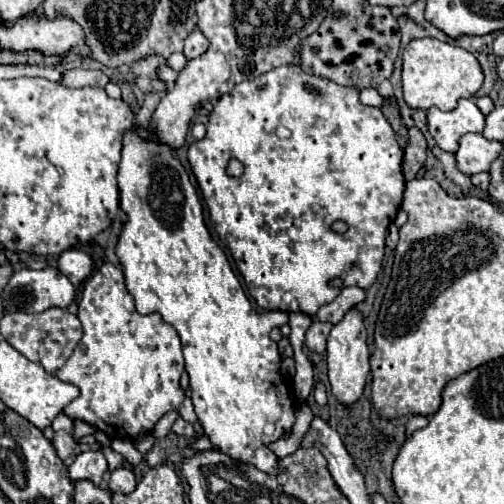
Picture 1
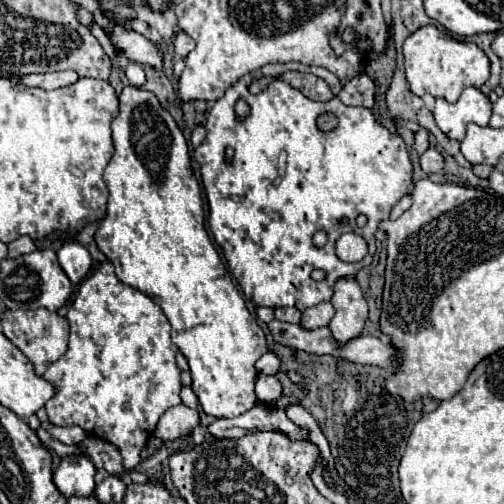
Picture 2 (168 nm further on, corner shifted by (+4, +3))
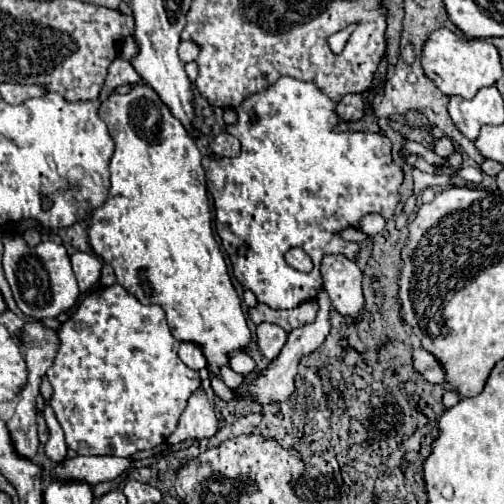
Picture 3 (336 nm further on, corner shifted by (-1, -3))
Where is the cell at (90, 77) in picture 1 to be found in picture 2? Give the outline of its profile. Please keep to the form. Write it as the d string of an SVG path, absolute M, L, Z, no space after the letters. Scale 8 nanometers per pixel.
M55 71L55 73L43 73L43 75L25 75L25 77L13 77L25 85L33 85L33 87L43 87L43 89L59 89L59 87L67 87L79 81L79 75L69 71Z

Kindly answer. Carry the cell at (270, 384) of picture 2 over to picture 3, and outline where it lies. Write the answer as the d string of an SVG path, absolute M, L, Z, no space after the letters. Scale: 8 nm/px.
M222 367L220 379L222 379L230 389L236 389L236 387L240 387L240 385L244 383L244 377L240 377L238 373L234 373L230 367Z

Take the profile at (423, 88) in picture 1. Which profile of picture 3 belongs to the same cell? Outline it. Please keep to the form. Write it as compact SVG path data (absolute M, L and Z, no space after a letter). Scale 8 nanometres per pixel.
M446 27L430 33L422 51L422 67L428 79L432 79L438 85L438 89L448 97L460 95L464 99L472 99L482 87L490 87L502 77L500 55L492 43L484 39L462 39Z

